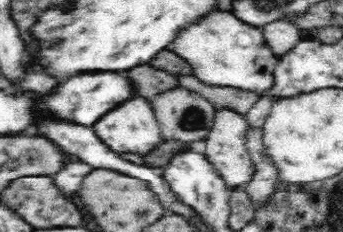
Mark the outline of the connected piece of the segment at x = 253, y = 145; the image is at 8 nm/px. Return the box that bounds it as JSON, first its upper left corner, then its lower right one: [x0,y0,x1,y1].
[243,127,279,209]

